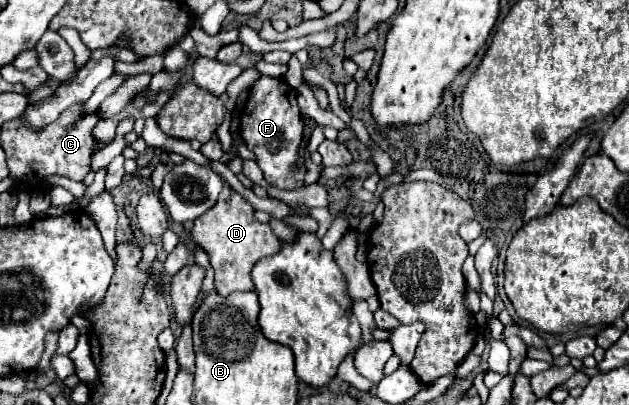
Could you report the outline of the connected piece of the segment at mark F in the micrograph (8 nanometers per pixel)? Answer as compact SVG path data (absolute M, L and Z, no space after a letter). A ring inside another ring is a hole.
M262 74L250 88L246 110L240 116L240 136L246 146L256 154L256 162L264 172L264 180L280 190L298 190L304 186L306 168L300 164L298 150L302 144L304 120L296 102L296 90L284 80ZM246 130L246 136L244 136Z

